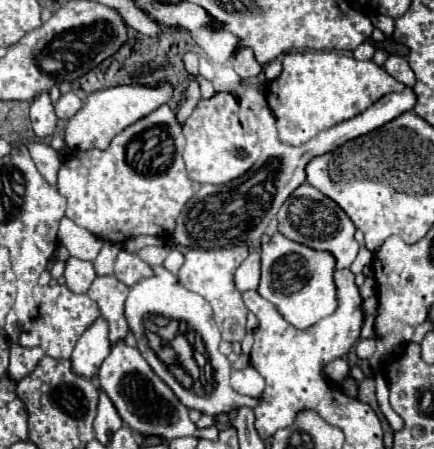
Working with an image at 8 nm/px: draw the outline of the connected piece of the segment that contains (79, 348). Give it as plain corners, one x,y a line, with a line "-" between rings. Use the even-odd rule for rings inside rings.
98,318
88,326
88,330
76,342
76,348
70,358
72,370
86,378
94,378
106,354
110,354
108,322
104,318

